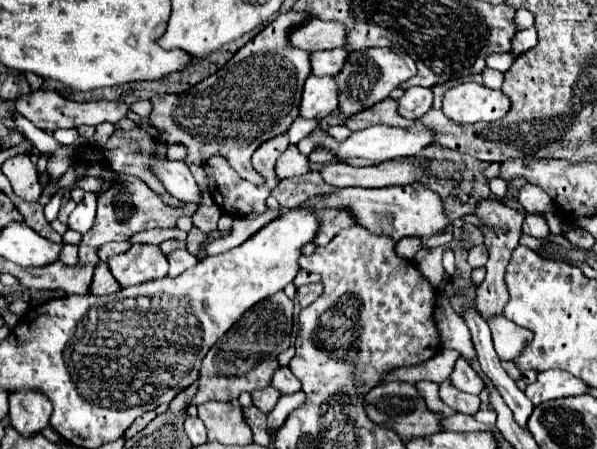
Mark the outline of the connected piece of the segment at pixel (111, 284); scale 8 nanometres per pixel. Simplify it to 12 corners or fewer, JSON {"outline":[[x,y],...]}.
{"outline":[[99,260],[91,292],[113,294],[121,286],[113,280],[109,266]]}

